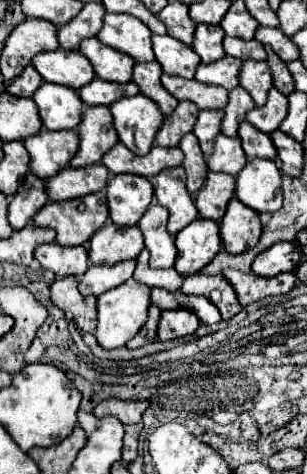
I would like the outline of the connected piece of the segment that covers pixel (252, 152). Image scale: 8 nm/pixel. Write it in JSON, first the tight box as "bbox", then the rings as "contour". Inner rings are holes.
{"bbox":[238,122,276,160],"contour":[[[244,122],[240,126],[238,136],[240,136],[242,148],[250,160],[252,158],[270,158],[270,160],[276,158],[276,148],[274,148],[270,136],[260,132],[258,128],[254,128],[250,122]]]}

